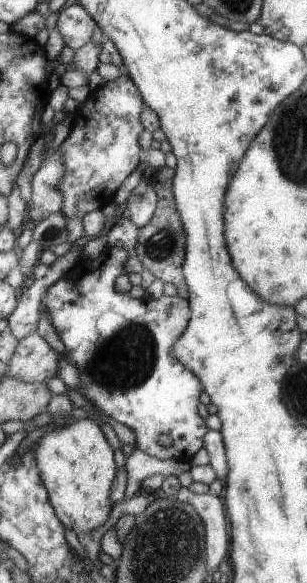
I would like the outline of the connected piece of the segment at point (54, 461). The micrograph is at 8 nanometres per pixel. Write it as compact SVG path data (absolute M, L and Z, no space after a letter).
M93 419L68 420L62 427L53 427L51 431L41 435L35 444L33 450L35 463L42 484L47 490L54 514L64 527L70 528L76 535L82 534L82 532L92 532L110 519L108 515L111 510L109 494L115 475L111 451L108 442L104 439L104 434Z

